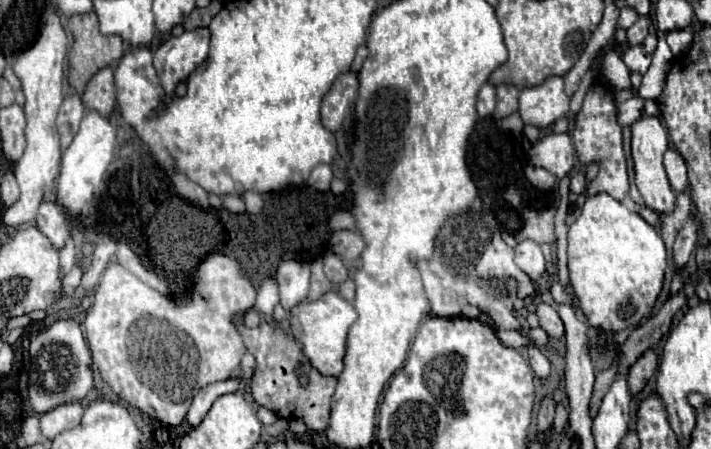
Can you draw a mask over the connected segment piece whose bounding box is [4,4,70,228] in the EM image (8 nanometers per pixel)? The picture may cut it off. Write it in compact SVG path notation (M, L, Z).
M48 4L38 40L28 50L18 54L18 58L12 64L16 76L22 82L22 92L26 96L24 114L26 114L26 140L28 140L24 156L18 160L18 164L14 168L16 180L22 190L20 200L4 212L4 222L12 228L26 224L26 222L34 222L40 202L56 188L58 170L60 170L60 162L62 162L62 148L60 148L60 138L56 132L56 116L58 116L58 108L64 100L62 86L64 86L64 60L66 60L68 44L70 42L60 24L58 12L54 6Z

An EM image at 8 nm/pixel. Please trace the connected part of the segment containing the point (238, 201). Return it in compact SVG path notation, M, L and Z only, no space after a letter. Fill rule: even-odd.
M224 196L222 200L224 200L226 210L230 210L230 212L234 212L234 214L244 214L244 212L246 212L242 198L238 198L238 196Z

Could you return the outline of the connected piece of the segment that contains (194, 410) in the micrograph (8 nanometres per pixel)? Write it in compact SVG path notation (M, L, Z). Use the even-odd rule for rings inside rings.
M230 378L230 380L224 380L224 382L214 382L210 386L204 386L192 400L192 406L188 410L188 416L186 416L186 422L190 428L196 428L202 418L208 414L212 402L222 396L222 394L228 394L228 392L236 392L242 388L242 382L238 378Z

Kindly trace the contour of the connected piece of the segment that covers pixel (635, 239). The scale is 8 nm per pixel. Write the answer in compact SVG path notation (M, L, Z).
M608 194L586 196L582 214L568 232L568 270L588 324L606 332L620 332L650 316L664 282L666 246L652 224L618 200Z

